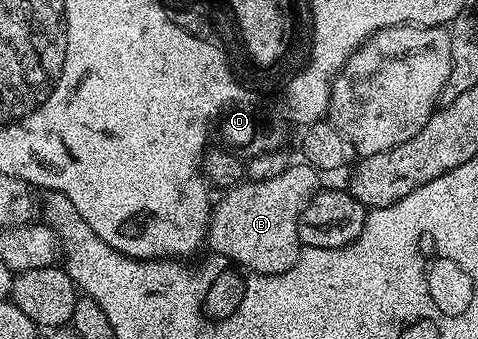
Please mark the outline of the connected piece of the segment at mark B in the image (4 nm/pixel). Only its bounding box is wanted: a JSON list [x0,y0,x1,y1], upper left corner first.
[207,165,321,274]

